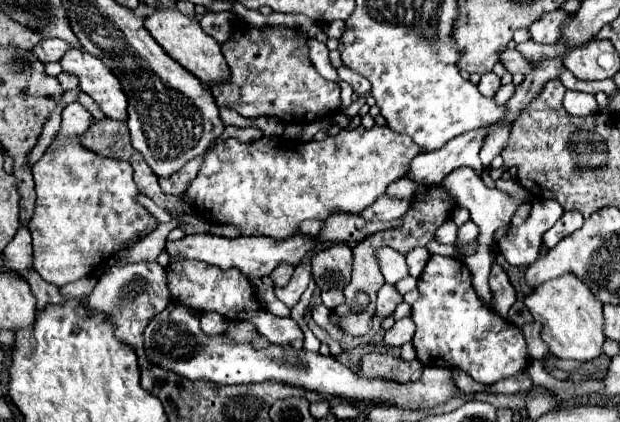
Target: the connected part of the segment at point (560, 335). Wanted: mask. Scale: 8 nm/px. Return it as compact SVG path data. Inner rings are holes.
M563 274L561 278L541 284L525 298L525 306L529 308L533 320L541 324L541 338L549 346L549 354L553 354L555 358L587 362L603 352L603 304L579 278Z

